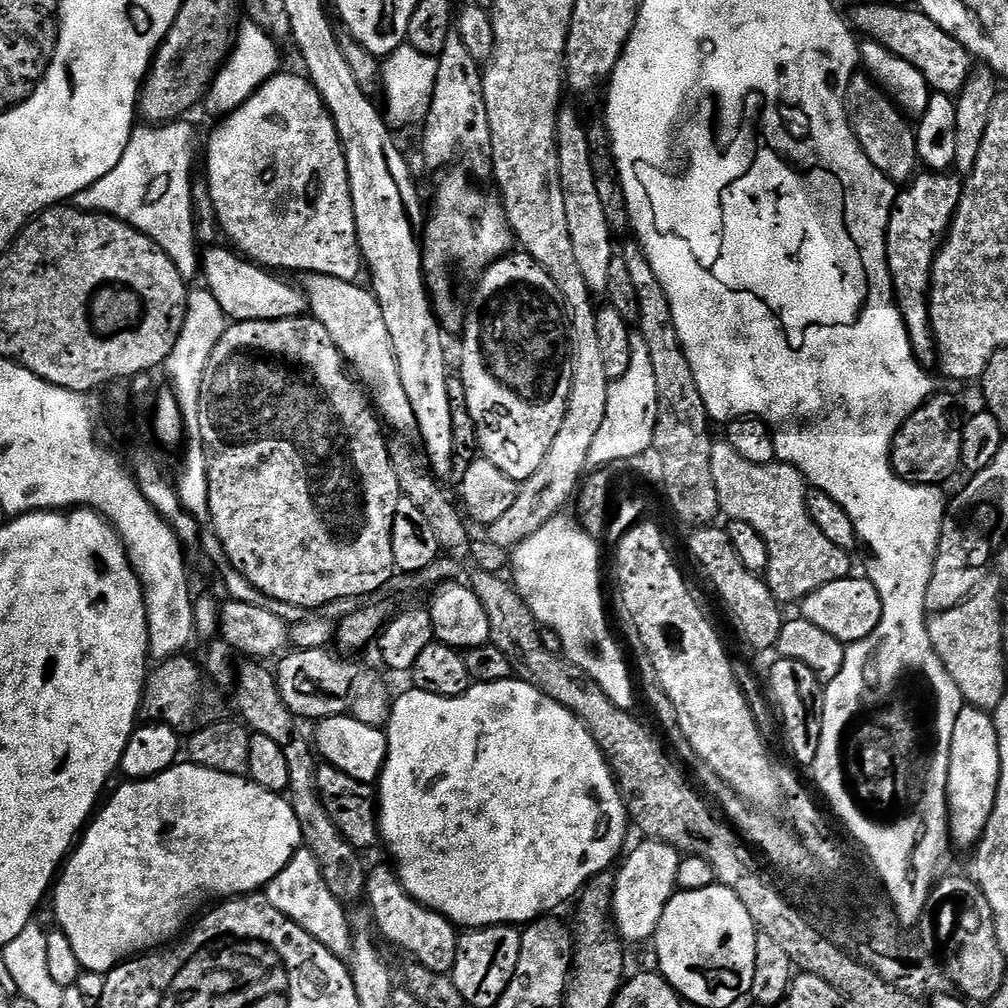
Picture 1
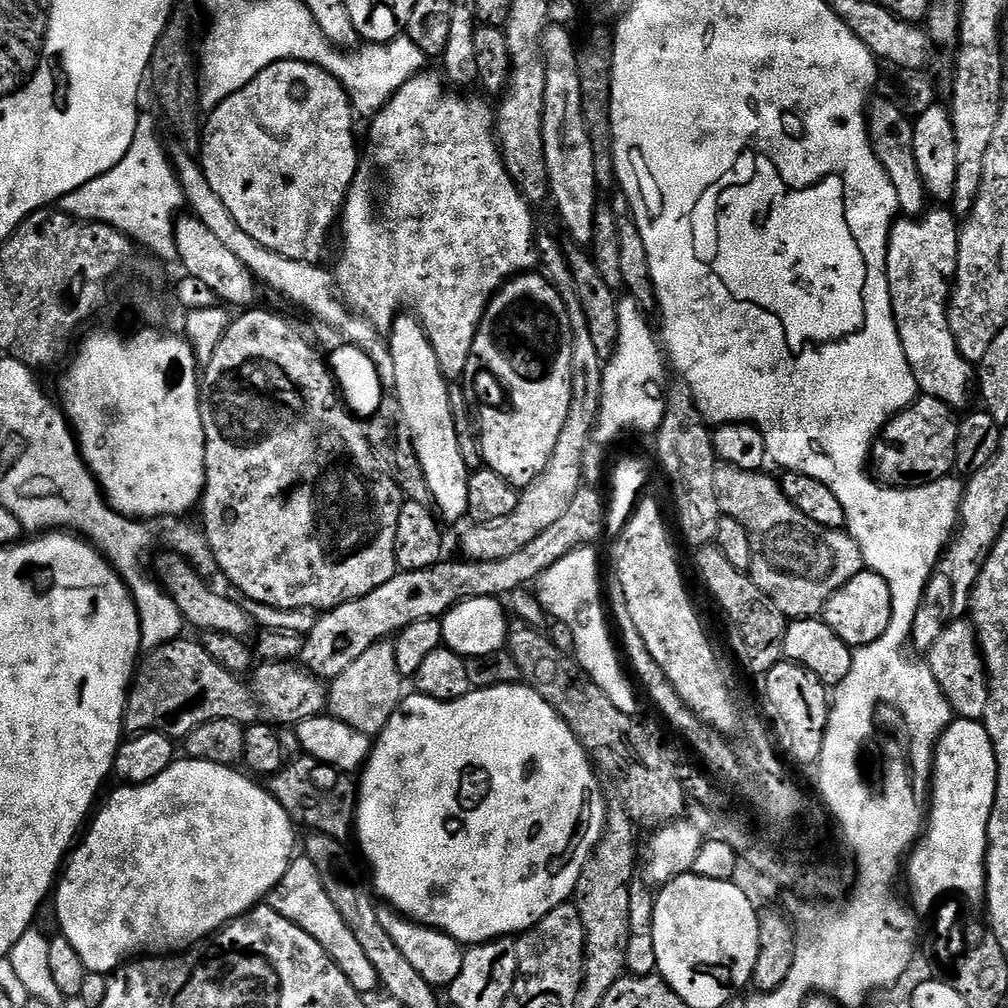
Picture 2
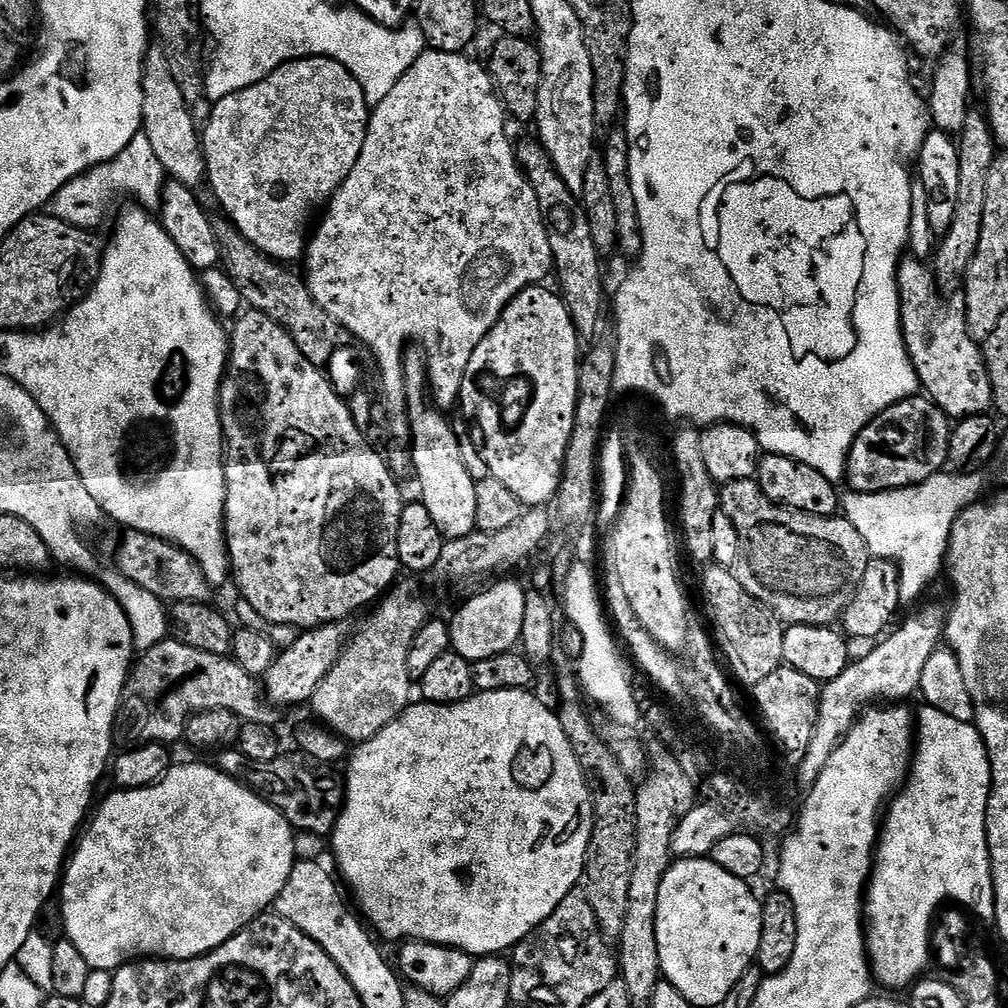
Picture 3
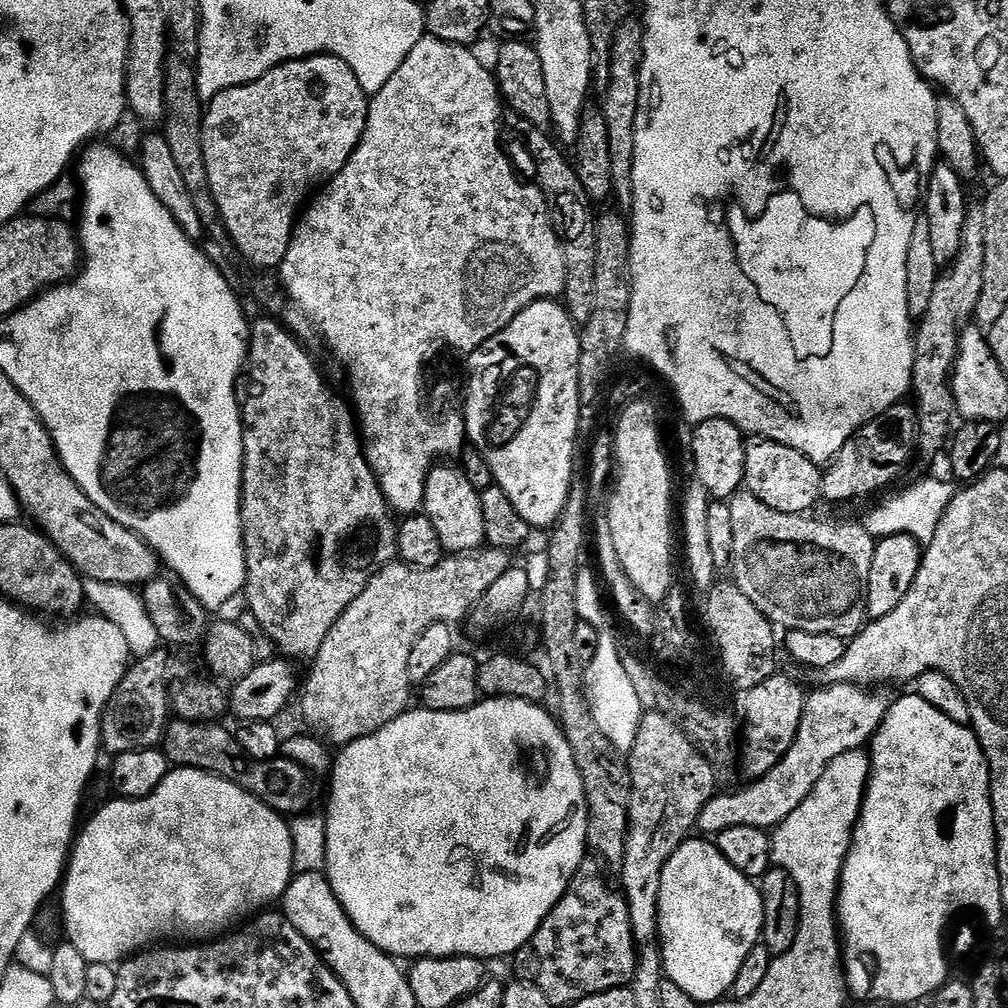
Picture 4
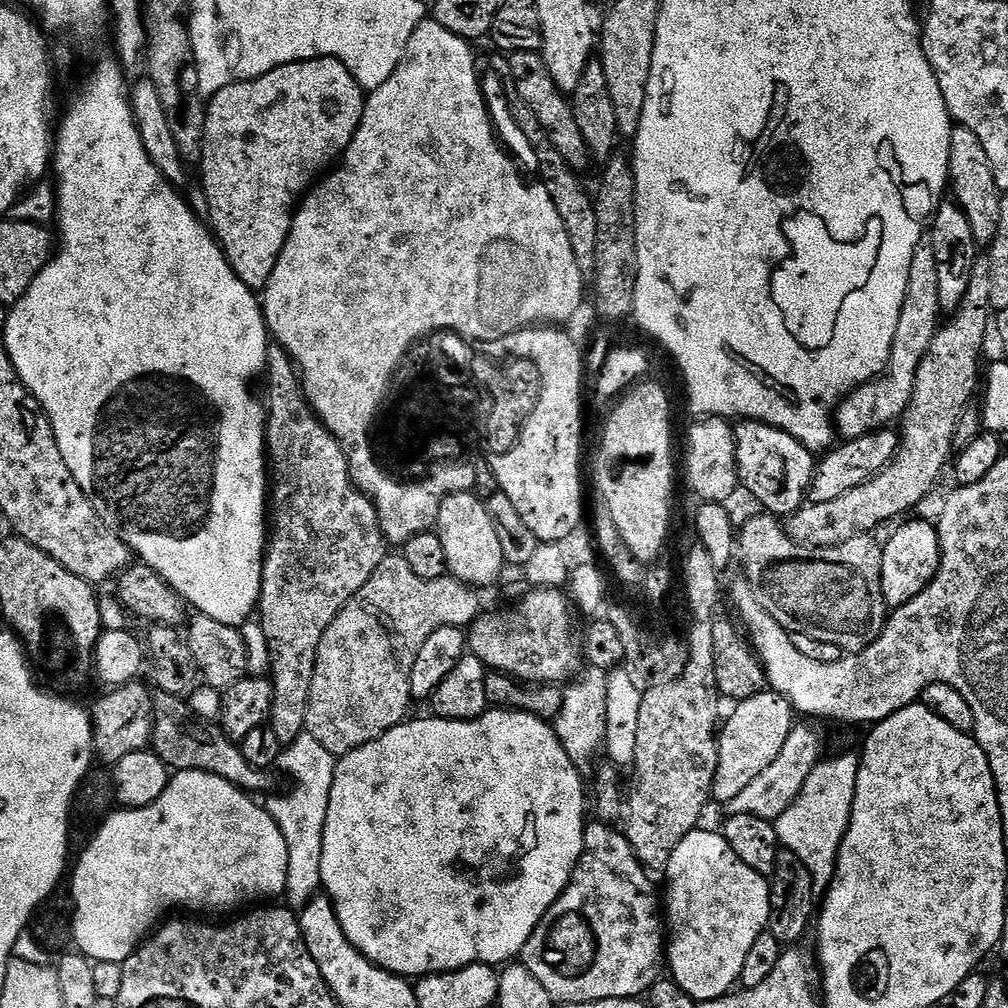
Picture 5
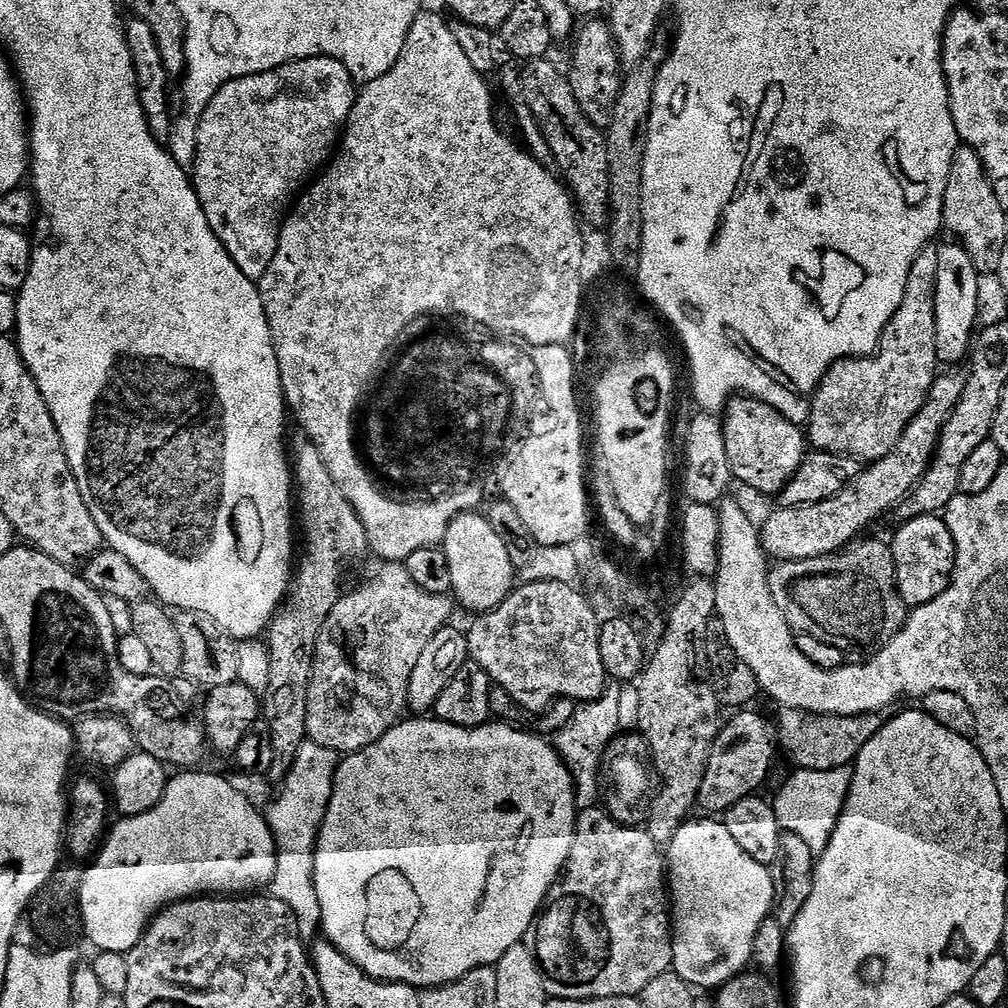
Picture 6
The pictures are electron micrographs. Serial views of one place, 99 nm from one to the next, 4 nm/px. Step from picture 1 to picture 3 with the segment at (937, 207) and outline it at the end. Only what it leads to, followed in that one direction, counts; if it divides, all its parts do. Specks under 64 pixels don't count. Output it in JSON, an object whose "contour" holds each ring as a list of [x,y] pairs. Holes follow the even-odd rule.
{"contour":[[[915,258],[901,259],[896,267],[896,281],[900,329],[921,389],[953,421],[985,415],[992,408],[992,387],[981,345],[966,326],[963,295],[956,294],[953,300],[943,300],[936,293],[938,281],[933,269],[925,261]]]}

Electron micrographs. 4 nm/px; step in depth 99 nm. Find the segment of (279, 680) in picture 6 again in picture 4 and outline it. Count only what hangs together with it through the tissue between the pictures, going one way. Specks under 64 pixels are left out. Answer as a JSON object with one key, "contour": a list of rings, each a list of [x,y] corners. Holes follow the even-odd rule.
{"contour":[[[264,318],[268,320],[253,319],[250,324],[248,337],[248,358],[246,361],[247,375],[252,375],[252,393],[242,400],[242,415],[244,417],[244,481],[242,482],[242,498],[240,499],[240,513],[242,514],[242,530],[244,531],[244,557],[246,558],[246,582],[244,583],[243,599],[248,599],[247,611],[254,614],[258,626],[262,626],[264,635],[272,639],[272,645],[281,657],[293,662],[311,661],[322,650],[322,642],[326,642],[326,634],[342,618],[346,606],[366,590],[368,580],[374,578],[386,567],[397,559],[396,530],[397,521],[394,513],[389,508],[386,498],[376,481],[376,475],[368,460],[364,457],[362,437],[354,423],[354,416],[342,405],[336,404],[330,389],[324,385],[320,372],[316,369],[314,361],[308,357],[308,352],[300,348],[300,344],[279,324],[279,319]]]}

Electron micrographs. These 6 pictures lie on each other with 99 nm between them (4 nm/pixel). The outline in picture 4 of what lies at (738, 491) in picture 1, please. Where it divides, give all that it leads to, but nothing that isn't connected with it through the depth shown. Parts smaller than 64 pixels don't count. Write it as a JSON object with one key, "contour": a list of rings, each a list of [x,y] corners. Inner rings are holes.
{"contour":[[[746,490],[737,492],[730,501],[734,525],[731,579],[777,629],[834,634],[847,642],[869,619],[868,583],[878,540],[863,523],[835,524],[812,518],[770,510]]]}

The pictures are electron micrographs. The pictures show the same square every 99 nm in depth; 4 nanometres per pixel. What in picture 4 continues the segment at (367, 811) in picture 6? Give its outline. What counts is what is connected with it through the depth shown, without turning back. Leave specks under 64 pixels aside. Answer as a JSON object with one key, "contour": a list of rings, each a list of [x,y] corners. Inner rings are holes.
{"contour":[[[484,698],[474,707],[461,712],[431,712],[423,706],[415,708],[382,726],[382,730],[343,745],[335,753],[330,769],[332,789],[328,792],[326,811],[328,881],[350,922],[354,922],[358,931],[387,956],[407,962],[447,956],[476,956],[485,962],[492,962],[495,956],[511,957],[532,939],[550,910],[554,910],[556,903],[564,897],[568,883],[585,863],[584,852],[589,851],[586,794],[570,742],[566,742],[553,713],[544,706],[525,700]]]}

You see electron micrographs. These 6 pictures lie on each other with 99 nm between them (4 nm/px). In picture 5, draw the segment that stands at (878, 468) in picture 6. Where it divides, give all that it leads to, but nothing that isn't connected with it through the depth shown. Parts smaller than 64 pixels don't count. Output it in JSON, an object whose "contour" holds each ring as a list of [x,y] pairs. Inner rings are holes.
{"contour":[[[986,258],[977,259],[972,267],[972,273],[968,279],[968,289],[957,306],[955,312],[947,317],[946,322],[941,323],[934,334],[934,342],[930,342],[930,350],[926,350],[926,358],[918,366],[918,374],[914,382],[914,394],[910,398],[910,406],[904,411],[902,425],[899,429],[900,449],[890,464],[874,478],[862,482],[862,486],[854,486],[847,494],[839,498],[833,498],[830,502],[818,502],[817,504],[805,503],[803,508],[798,509],[793,516],[787,517],[786,527],[790,538],[794,542],[806,548],[829,548],[838,546],[842,542],[850,542],[850,538],[867,536],[875,533],[875,528],[888,524],[891,520],[899,521],[907,517],[928,495],[932,487],[940,480],[944,467],[949,467],[954,456],[952,443],[958,430],[958,422],[964,412],[969,411],[972,395],[977,395],[978,381],[982,376],[982,364],[976,359],[984,348],[984,335],[990,332],[990,312],[988,308],[992,304],[992,267]]]}

